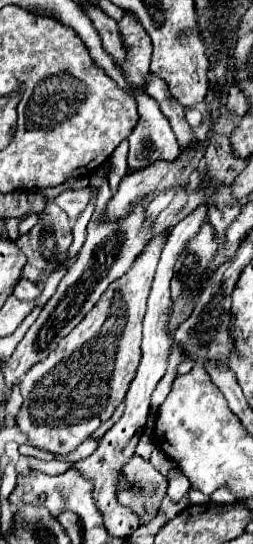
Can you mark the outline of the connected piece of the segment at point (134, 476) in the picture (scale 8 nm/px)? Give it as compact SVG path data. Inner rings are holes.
M139 455L132 457L129 463L123 468L127 477L128 490L117 496L121 505L131 507L141 523L151 521L159 505L167 493L168 482L161 477L161 474Z

